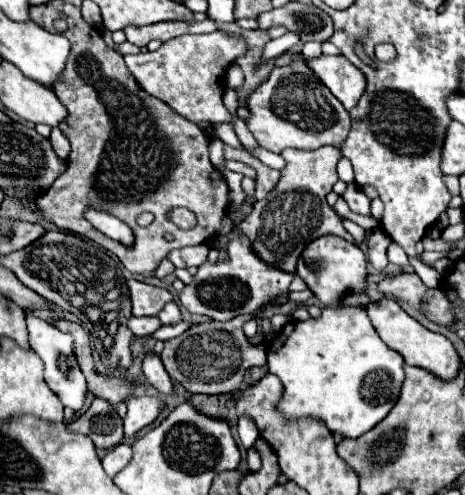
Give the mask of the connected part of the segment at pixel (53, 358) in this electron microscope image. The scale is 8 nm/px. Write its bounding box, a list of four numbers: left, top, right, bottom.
[26,313,88,411]

